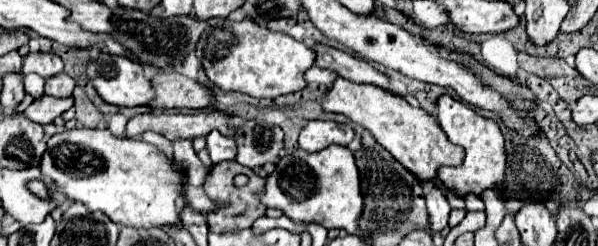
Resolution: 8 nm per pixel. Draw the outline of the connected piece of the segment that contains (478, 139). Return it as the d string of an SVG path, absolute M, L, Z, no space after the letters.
M450 95L440 97L438 101L438 123L444 129L446 137L454 143L460 145L466 151L466 159L460 167L442 167L438 173L438 179L456 193L458 197L466 197L468 193L482 195L486 189L494 189L502 193L506 189L506 147L504 147L504 137L500 133L500 127L492 119L480 117L472 107L464 105L462 101L452 99Z

